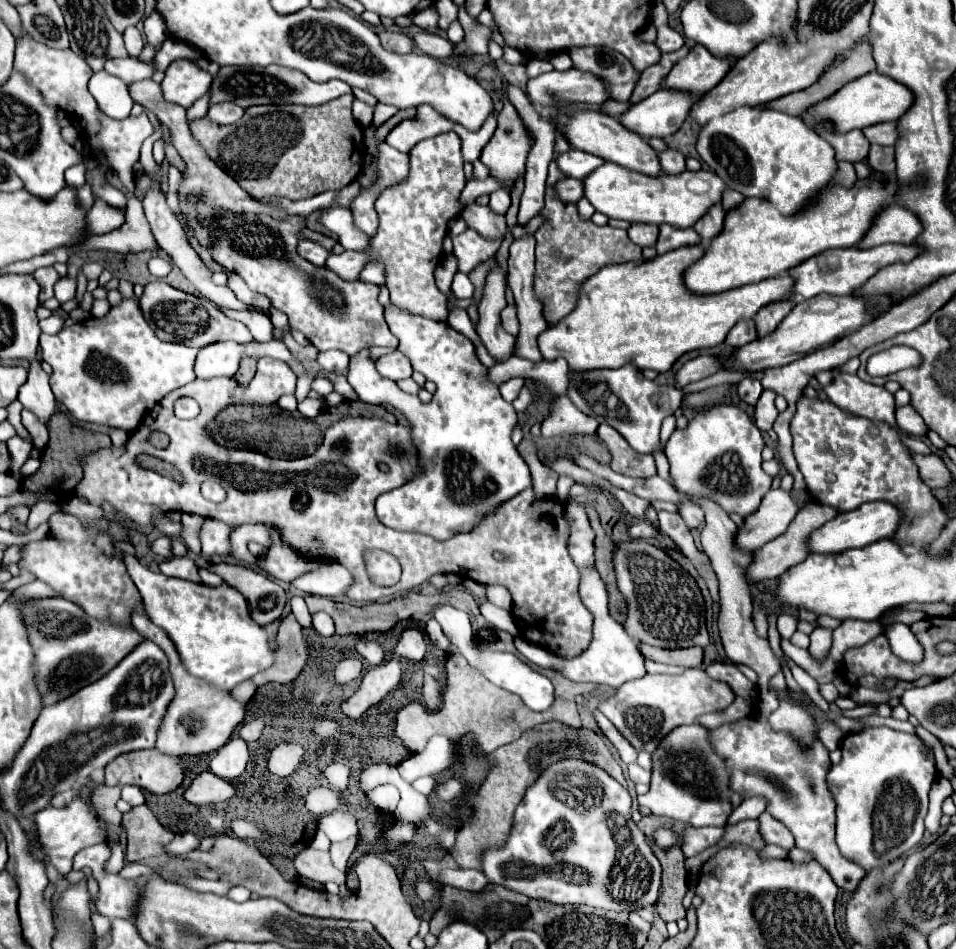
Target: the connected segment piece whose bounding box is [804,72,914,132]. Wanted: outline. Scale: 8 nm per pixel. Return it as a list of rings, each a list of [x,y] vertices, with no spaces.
[[[868,72],[862,78],[848,82],[842,90],[838,90],[828,100],[810,108],[804,114],[804,122],[808,126],[814,126],[816,120],[828,118],[834,122],[834,128],[838,132],[850,132],[854,128],[868,128],[868,126],[878,124],[878,122],[898,120],[904,112],[908,112],[908,108],[912,104],[914,104],[914,92],[910,92],[910,88],[906,88],[904,84],[900,84],[888,76],[882,76],[878,72]]]

